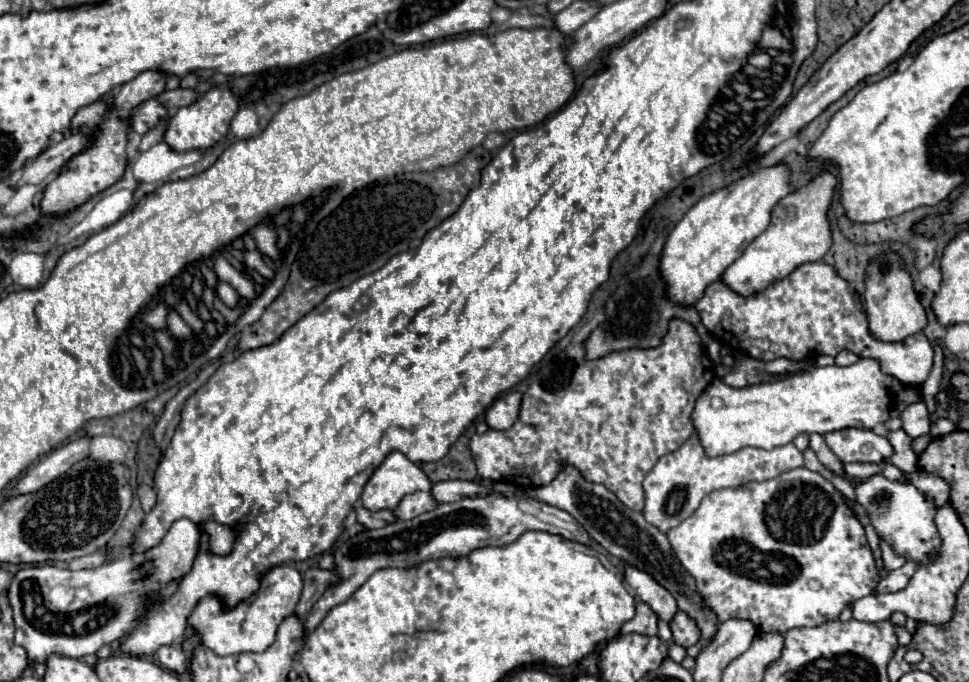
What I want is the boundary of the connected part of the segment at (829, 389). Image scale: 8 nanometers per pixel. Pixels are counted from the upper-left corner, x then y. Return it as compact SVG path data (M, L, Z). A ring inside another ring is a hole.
M859 358L855 364L841 368L841 366L823 366L823 368L813 368L811 372L805 374L793 374L779 378L775 382L763 382L763 384L753 384L745 388L733 388L715 378L697 398L691 420L693 420L693 430L705 450L705 456L723 456L737 452L747 446L763 448L763 450L773 450L777 446L791 444L795 436L799 434L827 434L843 428L875 428L877 424L883 424L891 416L899 416L901 410L919 400L921 390L909 386L905 390L905 384L895 380L893 376L887 376L879 370L877 360L863 360Z

